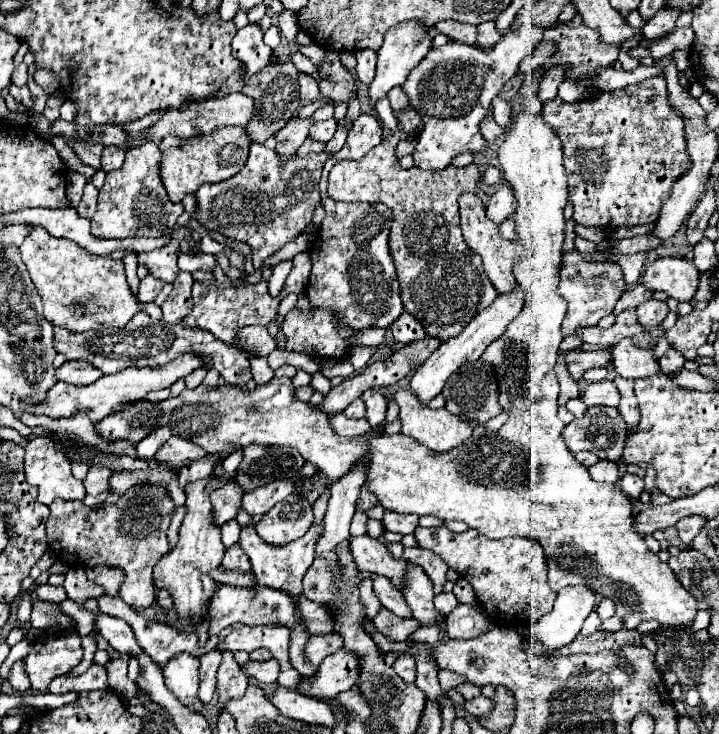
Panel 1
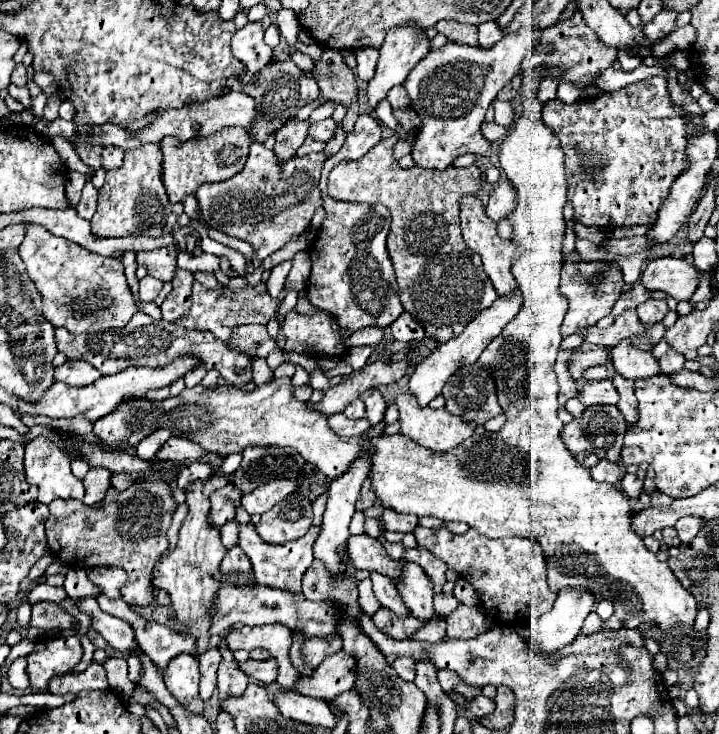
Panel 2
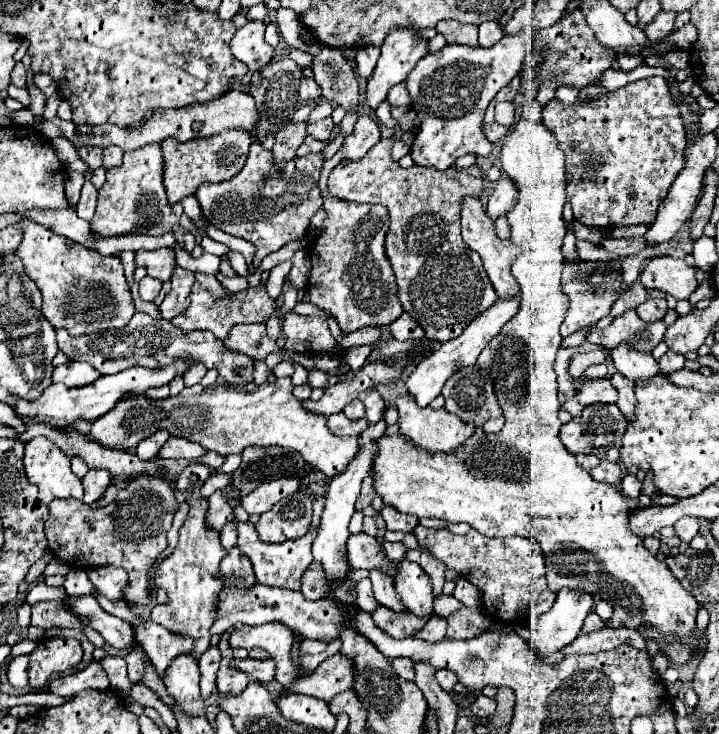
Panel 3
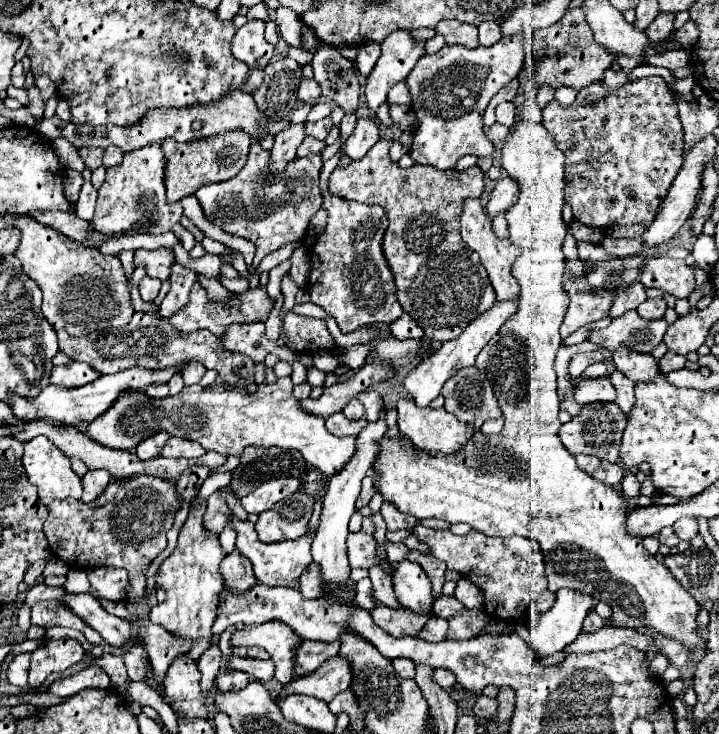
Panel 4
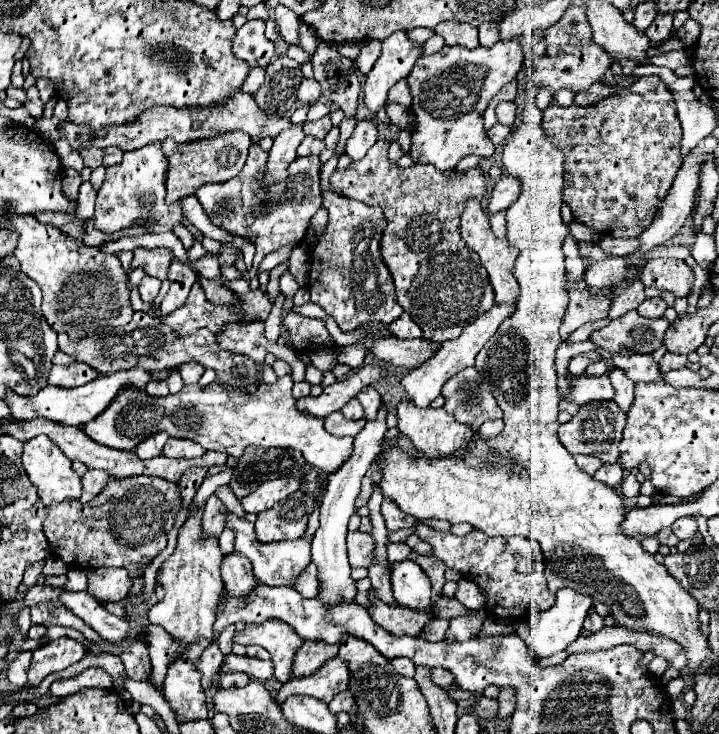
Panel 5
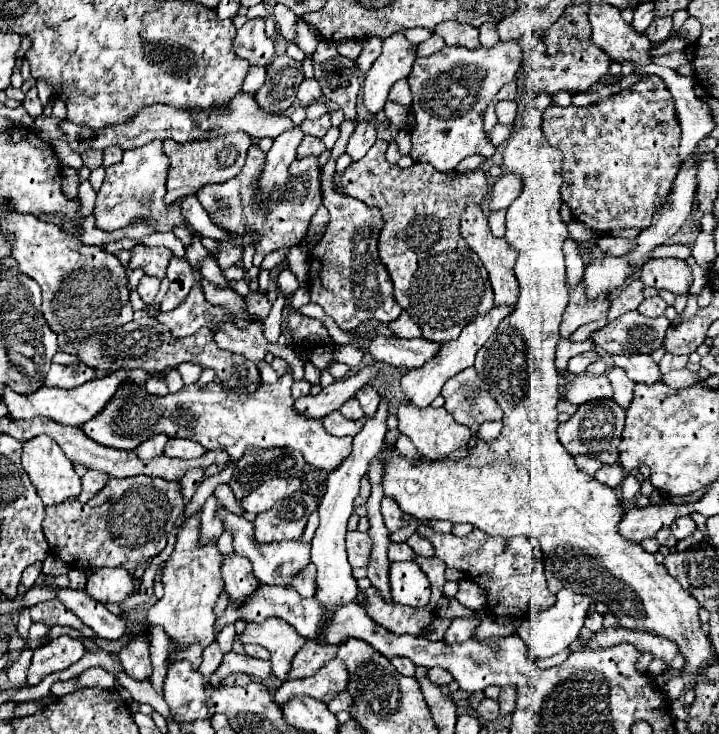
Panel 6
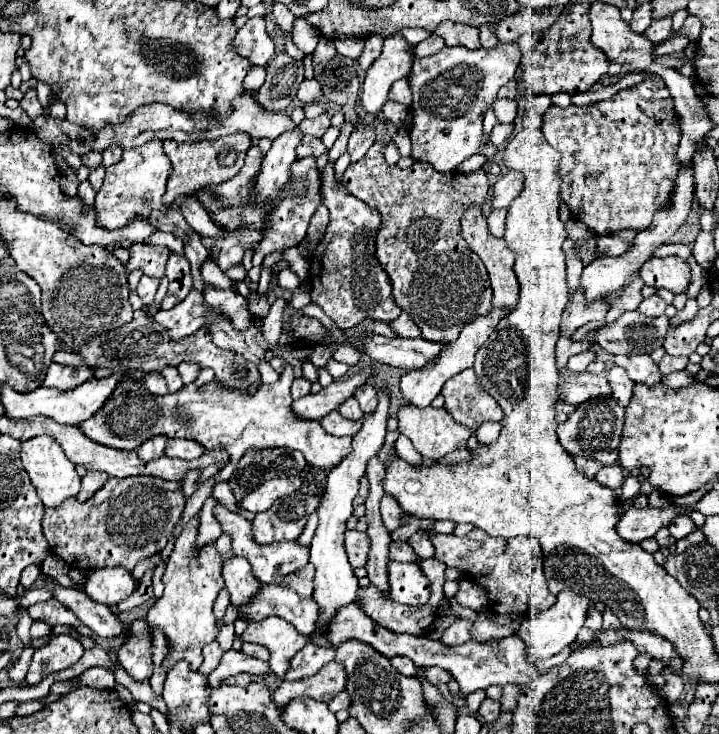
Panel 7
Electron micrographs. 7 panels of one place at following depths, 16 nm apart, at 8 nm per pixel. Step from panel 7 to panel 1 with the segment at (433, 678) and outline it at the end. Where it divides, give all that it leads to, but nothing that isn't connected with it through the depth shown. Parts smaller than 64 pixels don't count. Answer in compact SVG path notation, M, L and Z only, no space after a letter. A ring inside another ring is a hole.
M440 670L440 672L438 672L438 680L440 680L444 692L448 692L448 690L452 690L454 686L458 686L458 684L464 682L464 678L458 676L458 674L452 672L452 670Z

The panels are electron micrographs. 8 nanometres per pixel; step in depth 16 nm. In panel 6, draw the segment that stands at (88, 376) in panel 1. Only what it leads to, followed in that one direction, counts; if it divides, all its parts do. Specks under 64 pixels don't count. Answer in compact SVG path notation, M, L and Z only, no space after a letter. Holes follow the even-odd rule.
M52 364L50 372L44 380L44 386L68 390L68 388L76 388L76 386L80 386L92 378L96 378L96 372L94 372L94 368L88 368L86 364L78 364L78 366Z

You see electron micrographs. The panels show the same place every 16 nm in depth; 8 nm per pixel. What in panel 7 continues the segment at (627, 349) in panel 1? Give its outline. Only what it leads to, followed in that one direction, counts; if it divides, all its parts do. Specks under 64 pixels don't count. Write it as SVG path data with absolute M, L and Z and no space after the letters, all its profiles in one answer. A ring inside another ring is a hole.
M642 354L642 356L614 356L614 362L618 366L622 366L630 380L634 380L636 384L644 384L644 386L656 386L662 380L662 374L658 370L658 366L652 362L650 356Z

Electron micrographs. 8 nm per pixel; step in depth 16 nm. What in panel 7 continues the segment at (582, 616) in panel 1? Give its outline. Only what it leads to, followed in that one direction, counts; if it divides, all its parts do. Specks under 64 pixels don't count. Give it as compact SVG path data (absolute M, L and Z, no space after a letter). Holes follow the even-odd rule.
M560 592L558 600L552 608L538 612L532 618L525 618L520 625L517 634L520 636L528 648L528 656L530 662L538 662L538 660L546 660L552 658L556 652L560 652L564 646L572 644L576 640L578 630L584 626L584 618L586 618L586 610L590 606L590 600L584 596L578 596L574 592Z

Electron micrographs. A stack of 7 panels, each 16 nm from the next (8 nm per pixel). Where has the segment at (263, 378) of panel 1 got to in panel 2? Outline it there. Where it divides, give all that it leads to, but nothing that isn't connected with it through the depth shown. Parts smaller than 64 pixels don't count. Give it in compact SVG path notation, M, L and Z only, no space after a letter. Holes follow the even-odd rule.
M252 360L252 368L254 368L254 382L258 386L268 382L268 378L272 376L272 370L266 366L266 360Z

